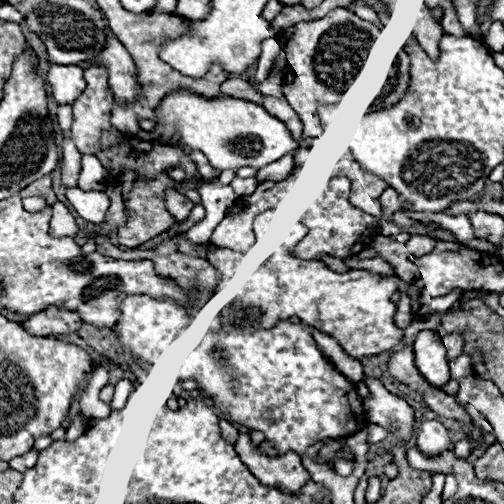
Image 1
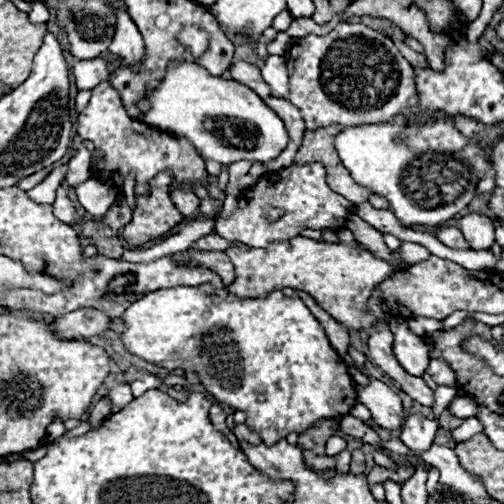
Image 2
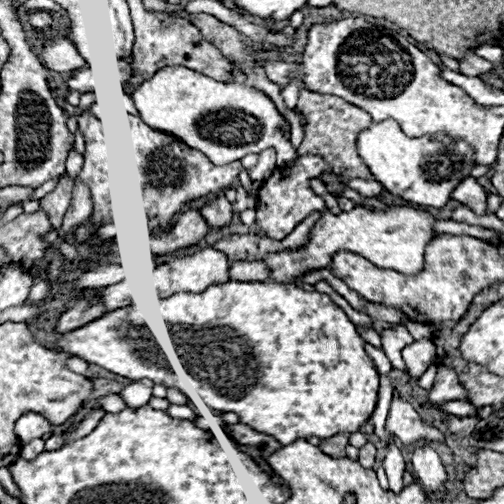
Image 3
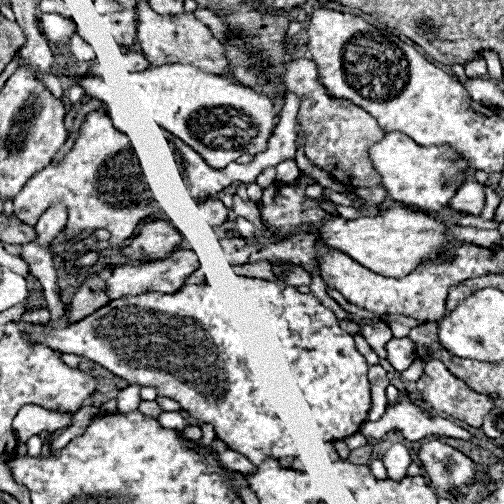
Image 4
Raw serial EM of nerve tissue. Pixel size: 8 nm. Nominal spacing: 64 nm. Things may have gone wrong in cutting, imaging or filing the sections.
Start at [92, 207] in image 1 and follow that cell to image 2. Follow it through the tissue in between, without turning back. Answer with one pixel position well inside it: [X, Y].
[97, 197]

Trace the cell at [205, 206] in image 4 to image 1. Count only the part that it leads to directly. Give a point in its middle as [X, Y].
[181, 207]

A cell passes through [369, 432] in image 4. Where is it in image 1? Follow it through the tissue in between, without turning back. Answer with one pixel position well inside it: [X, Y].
[387, 410]

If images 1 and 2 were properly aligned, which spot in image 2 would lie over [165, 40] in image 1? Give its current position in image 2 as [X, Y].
[177, 23]

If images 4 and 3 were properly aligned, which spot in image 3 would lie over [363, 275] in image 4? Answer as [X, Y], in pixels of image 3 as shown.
[371, 270]

